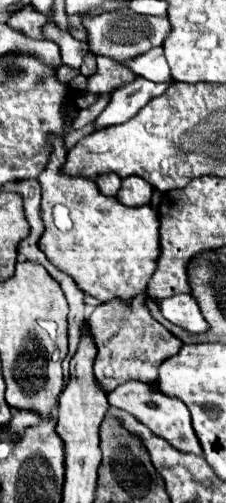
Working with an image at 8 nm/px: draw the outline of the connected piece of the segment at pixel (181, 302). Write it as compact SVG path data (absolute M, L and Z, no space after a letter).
M176 294L172 298L158 300L158 304L162 308L164 318L168 318L172 324L176 324L188 332L194 332L194 334L210 330L210 326L204 320L192 294Z

